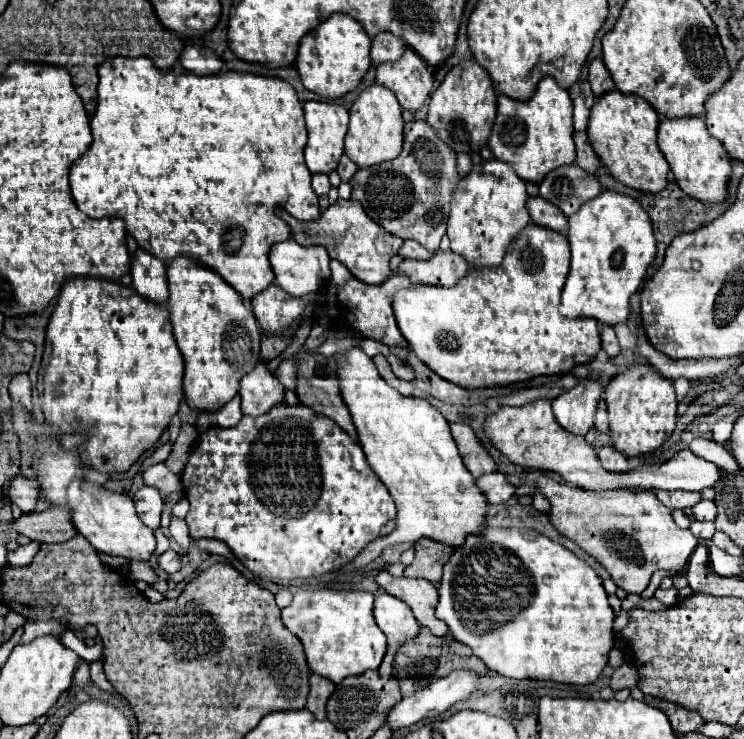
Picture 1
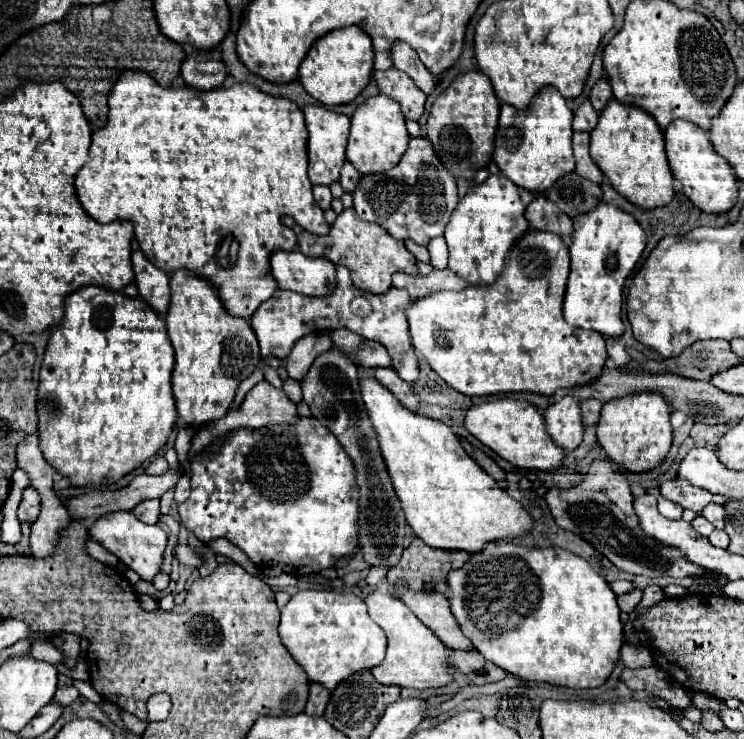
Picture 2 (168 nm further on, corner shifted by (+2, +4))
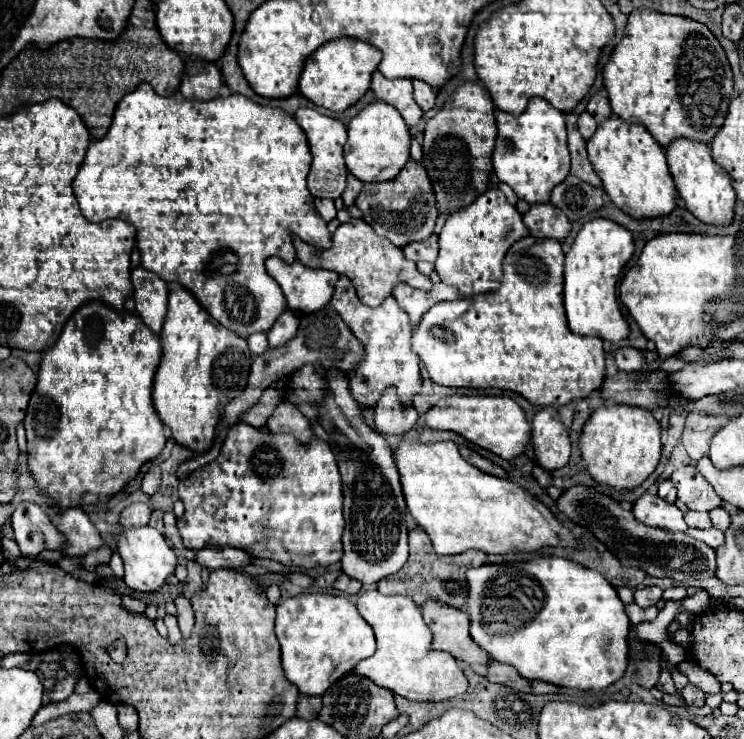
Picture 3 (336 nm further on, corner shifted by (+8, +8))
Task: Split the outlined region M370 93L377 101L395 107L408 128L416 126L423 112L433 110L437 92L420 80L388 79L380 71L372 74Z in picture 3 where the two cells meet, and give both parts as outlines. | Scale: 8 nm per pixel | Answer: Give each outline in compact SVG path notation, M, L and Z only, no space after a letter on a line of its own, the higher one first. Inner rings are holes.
M380 71L372 74L370 93L377 101L395 107L408 128L416 126L423 112L413 96L413 83L408 79L388 79Z
M412 80L413 83L413 96L416 104L420 107L422 112L433 110L437 99L437 92L431 89L427 83L420 80Z

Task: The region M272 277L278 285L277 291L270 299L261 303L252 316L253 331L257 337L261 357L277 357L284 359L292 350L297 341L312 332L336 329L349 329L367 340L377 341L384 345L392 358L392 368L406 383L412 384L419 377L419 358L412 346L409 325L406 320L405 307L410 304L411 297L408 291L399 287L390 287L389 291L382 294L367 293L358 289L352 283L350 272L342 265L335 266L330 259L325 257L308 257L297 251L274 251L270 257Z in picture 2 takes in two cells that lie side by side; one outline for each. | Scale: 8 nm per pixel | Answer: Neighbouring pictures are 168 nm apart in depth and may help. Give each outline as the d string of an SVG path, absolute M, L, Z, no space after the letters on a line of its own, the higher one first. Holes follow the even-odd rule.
M274 251L272 277L278 288L307 296L326 295L336 283L335 265L325 257L308 257L297 251Z
M342 265L335 266L335 277L335 287L326 295L307 296L278 288L270 299L260 304L253 313L252 326L261 357L271 355L284 359L302 337L312 332L344 328L384 345L392 358L392 368L406 383L412 384L418 380L419 358L411 343L405 314L405 307L411 301L408 291L392 286L386 293L367 293L352 283L350 272Z

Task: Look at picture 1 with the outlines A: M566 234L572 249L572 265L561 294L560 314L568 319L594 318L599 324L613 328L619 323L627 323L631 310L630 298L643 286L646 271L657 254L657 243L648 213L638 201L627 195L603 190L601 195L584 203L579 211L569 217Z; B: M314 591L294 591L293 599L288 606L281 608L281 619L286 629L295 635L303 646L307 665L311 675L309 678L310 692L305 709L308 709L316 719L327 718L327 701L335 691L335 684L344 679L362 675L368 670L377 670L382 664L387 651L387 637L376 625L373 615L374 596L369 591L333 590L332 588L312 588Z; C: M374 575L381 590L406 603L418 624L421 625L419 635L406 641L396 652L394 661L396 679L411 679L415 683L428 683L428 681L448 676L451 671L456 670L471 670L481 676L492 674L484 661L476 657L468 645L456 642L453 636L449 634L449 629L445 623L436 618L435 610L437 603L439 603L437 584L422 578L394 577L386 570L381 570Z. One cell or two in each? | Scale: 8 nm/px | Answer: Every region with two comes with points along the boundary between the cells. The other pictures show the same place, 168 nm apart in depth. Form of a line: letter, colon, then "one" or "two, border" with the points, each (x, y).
A: one
B: two, border (311, 673), (322, 675), (335, 683)
C: two, border (421, 627), (425, 626), (437, 636), (449, 635)

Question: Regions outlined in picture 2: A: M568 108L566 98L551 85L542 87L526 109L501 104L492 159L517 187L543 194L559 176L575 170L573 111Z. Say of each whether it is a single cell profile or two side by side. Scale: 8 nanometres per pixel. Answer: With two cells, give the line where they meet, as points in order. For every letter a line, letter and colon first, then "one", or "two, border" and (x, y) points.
A: one

